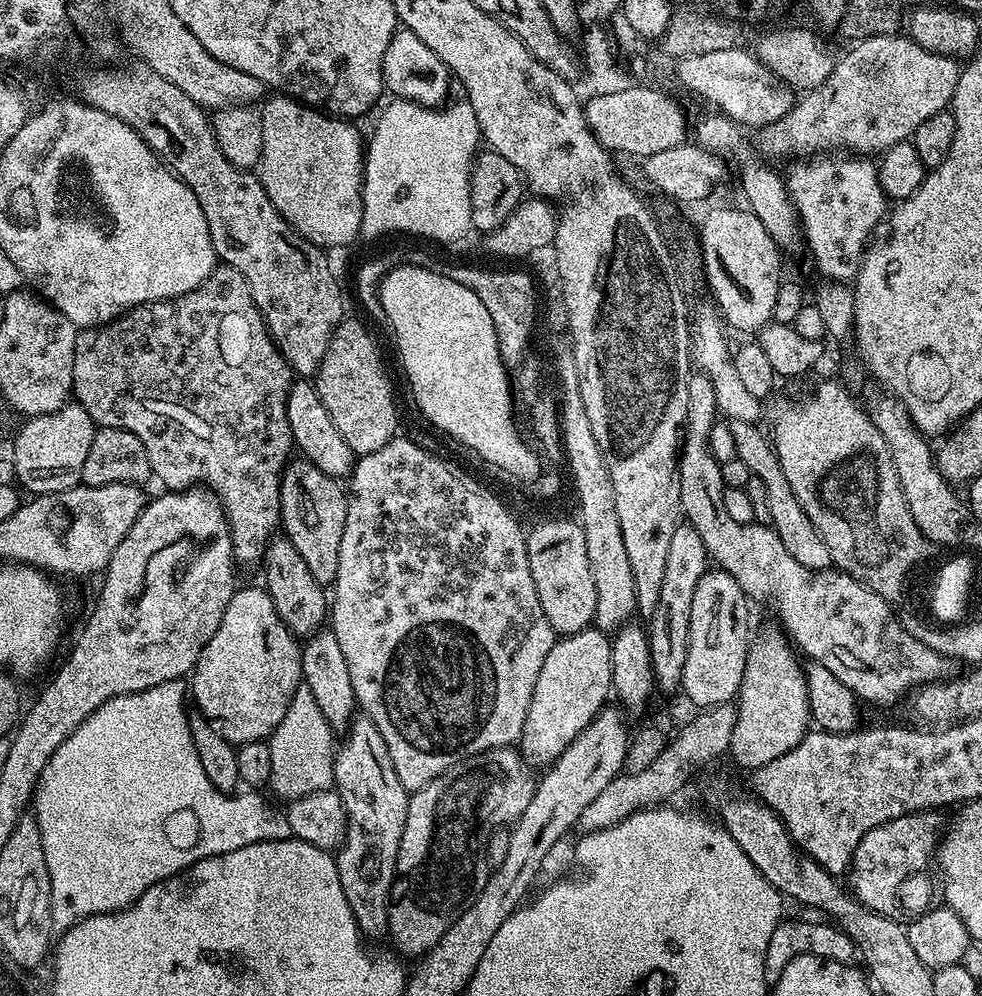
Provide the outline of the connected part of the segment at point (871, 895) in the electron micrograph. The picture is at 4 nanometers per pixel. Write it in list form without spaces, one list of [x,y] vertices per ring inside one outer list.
[[[935,811],[912,812],[909,816],[894,818],[882,822],[882,826],[874,826],[862,838],[852,855],[851,865],[846,873],[847,887],[850,889],[856,901],[866,906],[870,911],[882,914],[891,920],[911,922],[931,912],[934,908],[932,899],[937,899],[938,884],[932,881],[934,876],[934,857],[938,852],[938,832],[936,836]]]

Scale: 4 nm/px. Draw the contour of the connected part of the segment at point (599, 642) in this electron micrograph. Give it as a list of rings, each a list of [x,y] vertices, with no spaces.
[[[589,626],[573,636],[557,639],[550,654],[546,654],[518,741],[519,751],[529,765],[551,766],[564,753],[566,746],[574,742],[586,726],[590,726],[600,709],[609,703],[612,692],[611,653],[609,637],[599,628]]]

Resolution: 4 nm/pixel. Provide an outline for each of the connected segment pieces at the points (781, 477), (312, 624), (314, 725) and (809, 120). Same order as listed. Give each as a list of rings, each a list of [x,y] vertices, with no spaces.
[[[733,419],[730,425],[738,459],[746,462],[752,475],[766,482],[766,495],[770,498],[771,527],[774,529],[775,536],[782,542],[782,546],[786,546],[790,558],[794,558],[794,562],[799,562],[802,566],[810,566],[810,570],[833,567],[830,550],[826,547],[826,542],[822,542],[818,530],[814,530],[810,518],[806,518],[806,510],[802,510],[798,498],[794,498],[794,490],[790,490],[790,482],[786,482],[786,474],[782,474],[782,466],[778,462],[776,450],[772,447],[769,437],[765,433],[763,436],[756,424],[747,424]]]
[[[273,538],[268,541],[268,548],[264,551],[262,569],[264,568],[263,587],[270,594],[278,614],[285,626],[297,638],[307,638],[323,629],[330,616],[330,600],[324,592],[325,585],[320,584],[310,574],[306,561],[298,550],[286,538]]]
[[[301,683],[300,689],[294,694],[282,722],[272,731],[268,740],[270,746],[270,766],[272,767],[272,778],[270,788],[273,788],[280,796],[288,796],[289,801],[296,800],[299,796],[314,794],[318,790],[332,788],[332,765],[334,763],[334,743],[332,744],[334,729],[328,725],[322,710],[318,710],[318,702],[314,700],[314,694],[310,686]]]
[[[904,34],[867,36],[849,48],[852,49],[841,60],[839,57],[833,63],[830,78],[826,78],[822,86],[803,93],[784,117],[773,119],[759,129],[758,151],[761,157],[769,161],[788,162],[793,158],[828,154],[833,150],[847,150],[852,154],[882,154],[890,146],[911,141],[914,130],[918,130],[918,126],[922,126],[930,114],[943,112],[951,105],[962,71],[961,65],[953,57],[934,54]]]

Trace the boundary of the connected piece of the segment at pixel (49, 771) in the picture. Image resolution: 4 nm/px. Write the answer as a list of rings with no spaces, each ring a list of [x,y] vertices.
[[[178,679],[162,682],[141,692],[130,692],[125,696],[110,698],[87,716],[66,738],[66,742],[62,742],[54,750],[50,762],[46,762],[34,793],[34,815],[42,838],[42,850],[46,854],[46,866],[50,870],[52,903],[59,911],[61,908],[62,911],[69,912],[72,918],[97,916],[103,912],[119,912],[121,908],[129,908],[142,894],[146,894],[150,886],[177,876],[179,872],[189,868],[191,864],[197,864],[199,860],[230,854],[234,850],[242,850],[242,846],[271,840],[286,840],[292,836],[287,815],[281,809],[279,812],[274,805],[267,804],[260,794],[252,790],[245,791],[244,812],[240,812],[240,804],[235,800],[237,797],[219,792],[210,782],[210,778],[206,778],[206,770],[202,770],[202,761],[198,759],[198,750],[194,750],[194,738],[188,725],[189,709],[184,708],[184,696],[186,700],[185,681]]]

